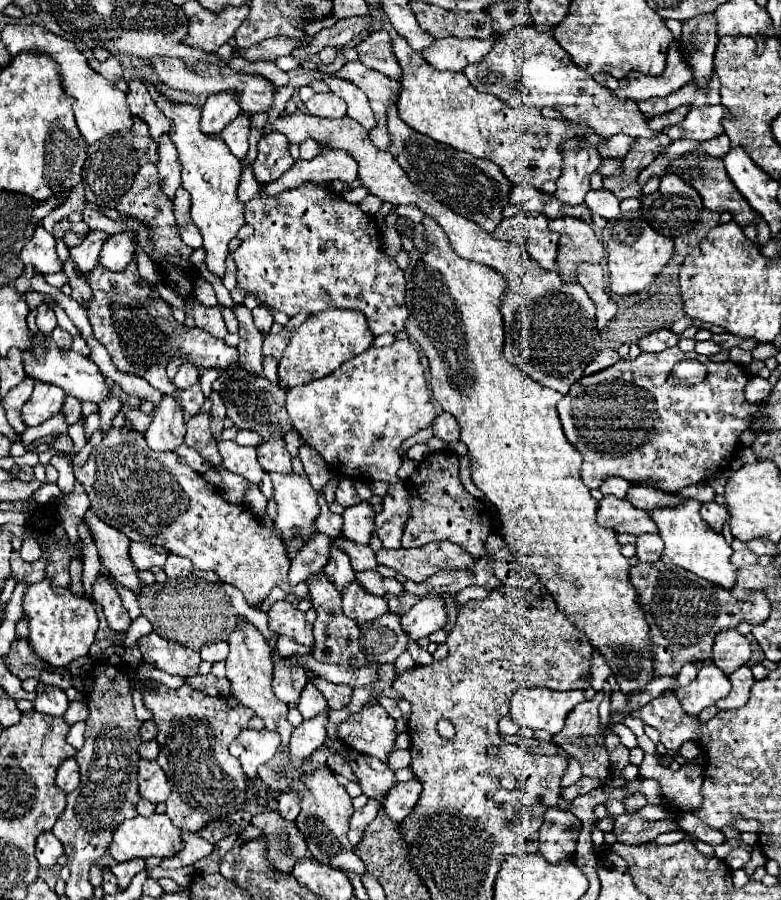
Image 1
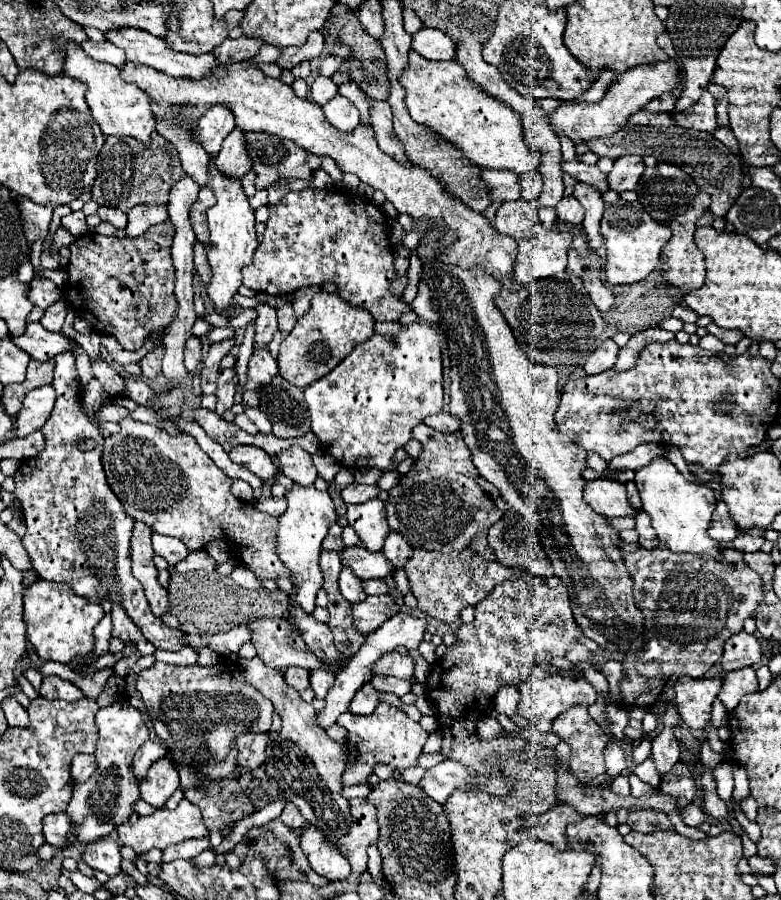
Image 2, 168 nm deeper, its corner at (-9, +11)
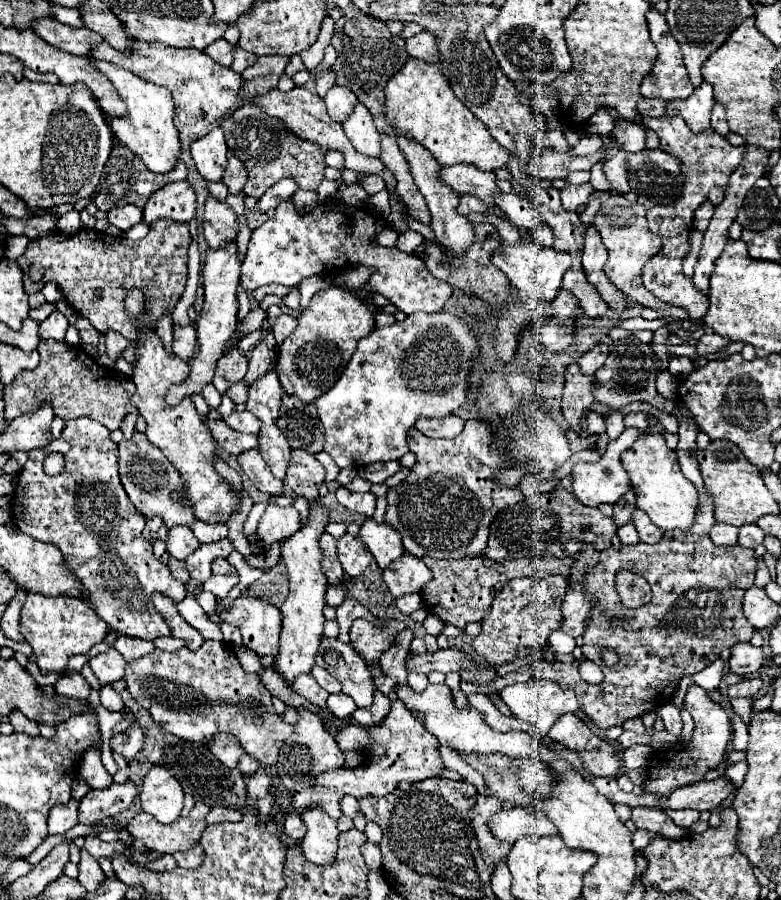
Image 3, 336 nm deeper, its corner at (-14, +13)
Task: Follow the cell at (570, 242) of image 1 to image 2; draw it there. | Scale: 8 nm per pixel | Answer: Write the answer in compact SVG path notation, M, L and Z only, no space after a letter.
M571 195L571 197L563 197L557 205L557 217L563 223L569 223L573 227L581 227L583 221L583 207L581 203Z

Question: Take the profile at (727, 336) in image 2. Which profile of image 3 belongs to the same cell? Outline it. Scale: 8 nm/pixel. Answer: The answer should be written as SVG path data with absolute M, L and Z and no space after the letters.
M708 331L704 337L700 337L696 347L698 347L698 355L710 355L714 351L720 351L720 349L728 347L730 343L732 343L732 339L728 339L724 335L718 335L714 331Z

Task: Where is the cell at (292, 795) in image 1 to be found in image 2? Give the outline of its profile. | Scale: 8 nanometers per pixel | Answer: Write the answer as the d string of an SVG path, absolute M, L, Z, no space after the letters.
M291 803L283 809L281 821L283 821L287 827L291 827L291 829L297 829L297 827L305 827L305 825L307 825L307 821L305 821L303 815L299 813L299 809L297 809L295 805L291 805Z

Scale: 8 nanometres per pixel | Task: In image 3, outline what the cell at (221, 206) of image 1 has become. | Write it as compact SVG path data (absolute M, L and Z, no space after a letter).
M230 241L228 245L220 249L208 249L206 251L206 261L202 265L202 281L204 281L204 307L200 311L200 317L196 321L196 331L198 331L198 355L192 361L190 367L190 377L184 385L174 387L168 391L166 401L168 405L176 405L182 401L184 395L194 395L204 389L206 383L212 381L216 361L220 359L220 353L230 341L234 329L236 329L236 313L238 313L238 285L240 285L240 269L242 261L238 255L238 245L236 241Z

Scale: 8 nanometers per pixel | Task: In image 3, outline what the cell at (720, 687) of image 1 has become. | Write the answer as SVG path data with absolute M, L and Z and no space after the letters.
M690 685L684 705L694 719L694 743L692 747L686 747L684 753L662 753L662 759L656 759L654 753L648 765L648 779L644 783L644 789L656 789L656 793L668 793L668 789L704 779L706 771L718 767L720 761L724 759L730 741L730 719L726 709L720 703L712 701L710 695L698 685Z

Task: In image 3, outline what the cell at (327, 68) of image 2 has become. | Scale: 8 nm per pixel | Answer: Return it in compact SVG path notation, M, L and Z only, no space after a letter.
M326 69L324 73L320 73L320 75L316 77L316 93L318 93L320 97L324 97L324 93L326 93L334 83L336 83L336 73L334 73L332 69Z

